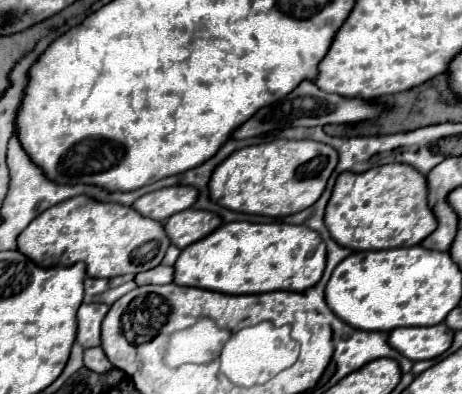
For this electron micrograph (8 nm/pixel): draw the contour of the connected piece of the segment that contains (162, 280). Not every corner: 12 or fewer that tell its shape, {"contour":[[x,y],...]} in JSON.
{"contour":[[160,264],[136,274],[138,286],[170,284],[174,268]]}

